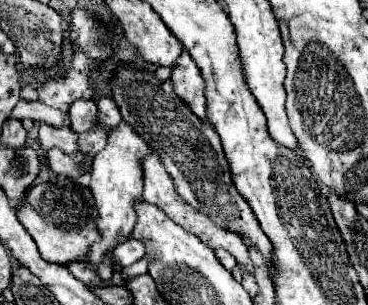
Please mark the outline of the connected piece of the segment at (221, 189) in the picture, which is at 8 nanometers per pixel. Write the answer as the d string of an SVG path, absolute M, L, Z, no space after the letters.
M131 67L119 69L111 79L111 87L123 121L133 125L137 133L149 143L149 147L161 157L165 169L175 181L177 193L189 205L209 215L213 223L249 239L267 261L271 257L271 241L261 231L249 203L237 193L215 129L189 111L189 107L173 93L171 81L159 83L149 71L137 71Z

